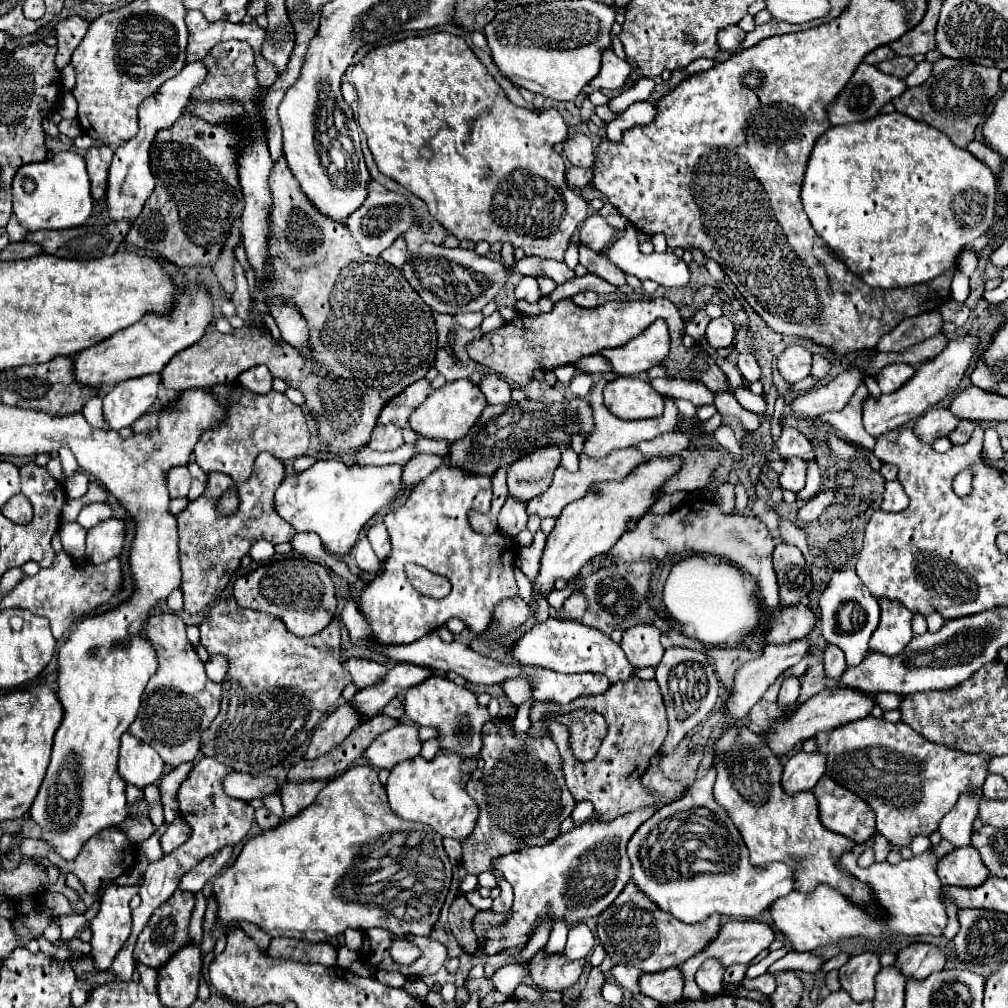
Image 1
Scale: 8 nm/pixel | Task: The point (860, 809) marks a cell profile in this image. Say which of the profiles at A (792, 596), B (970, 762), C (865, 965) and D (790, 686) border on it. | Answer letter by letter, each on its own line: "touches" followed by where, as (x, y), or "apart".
A: apart
B: touches (858, 796)
C: apart
D: apart

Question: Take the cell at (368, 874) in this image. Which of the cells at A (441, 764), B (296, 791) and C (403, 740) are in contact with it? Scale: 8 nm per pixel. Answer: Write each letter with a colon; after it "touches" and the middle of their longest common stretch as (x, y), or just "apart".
A: touches (406, 819)
B: touches (309, 804)
C: touches (372, 767)

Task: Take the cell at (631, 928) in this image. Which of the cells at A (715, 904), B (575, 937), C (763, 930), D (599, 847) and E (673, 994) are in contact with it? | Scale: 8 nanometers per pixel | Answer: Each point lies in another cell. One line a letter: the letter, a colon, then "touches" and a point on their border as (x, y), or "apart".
A: touches (670, 913)
B: touches (595, 934)
C: touches (706, 947)
D: touches (613, 900)
E: touches (661, 970)

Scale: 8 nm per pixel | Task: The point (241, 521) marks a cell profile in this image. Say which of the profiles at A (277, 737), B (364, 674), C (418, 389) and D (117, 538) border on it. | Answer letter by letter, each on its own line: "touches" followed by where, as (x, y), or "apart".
A: touches (211, 604)
B: apart
C: apart
D: apart

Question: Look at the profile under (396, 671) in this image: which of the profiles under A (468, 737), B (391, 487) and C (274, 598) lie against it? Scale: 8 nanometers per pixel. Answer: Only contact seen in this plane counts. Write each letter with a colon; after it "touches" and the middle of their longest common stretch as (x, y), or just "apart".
A: touches (419, 683)
B: apart
C: apart

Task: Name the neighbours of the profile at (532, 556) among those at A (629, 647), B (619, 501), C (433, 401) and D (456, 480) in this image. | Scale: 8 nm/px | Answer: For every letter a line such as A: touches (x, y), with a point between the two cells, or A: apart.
A: apart
B: touches (540, 558)
C: apart
D: touches (516, 554)

